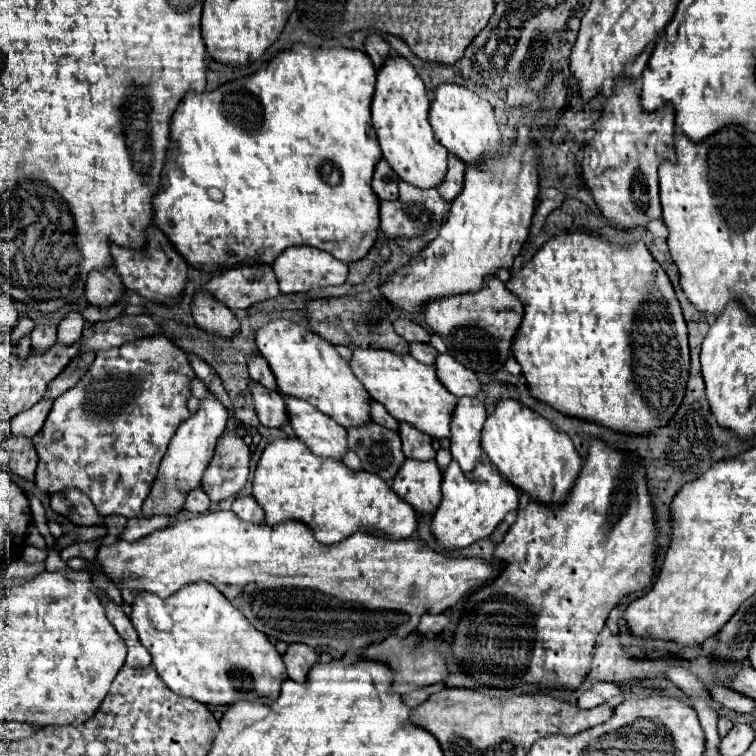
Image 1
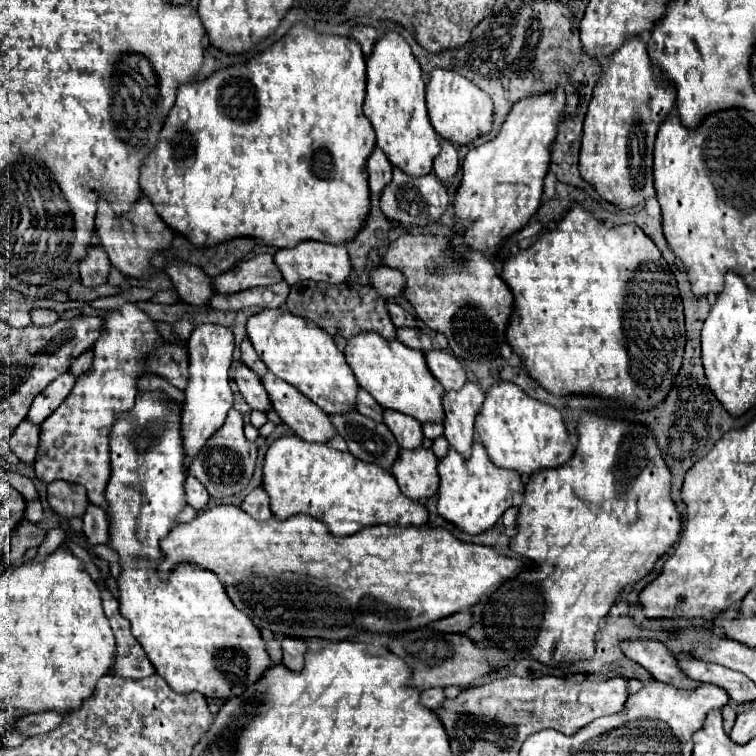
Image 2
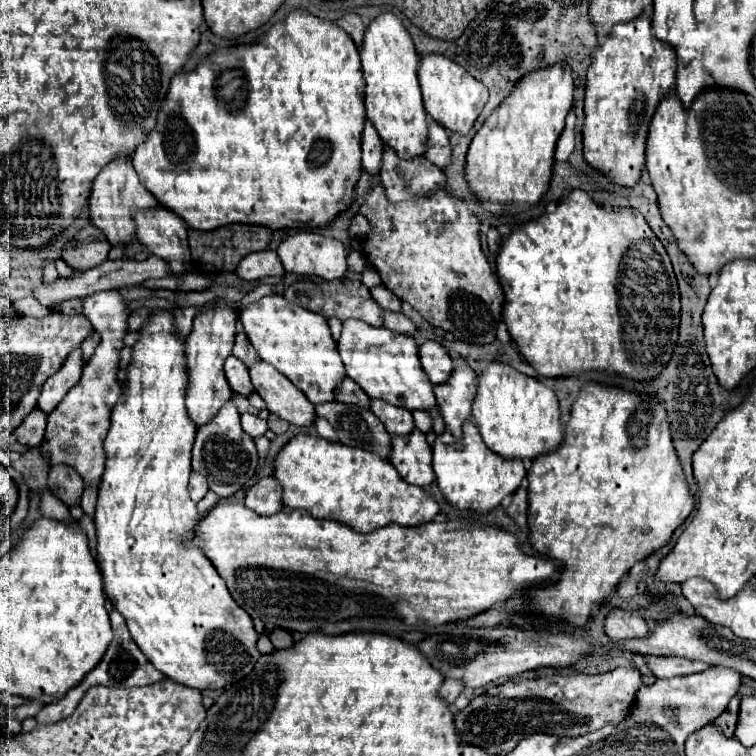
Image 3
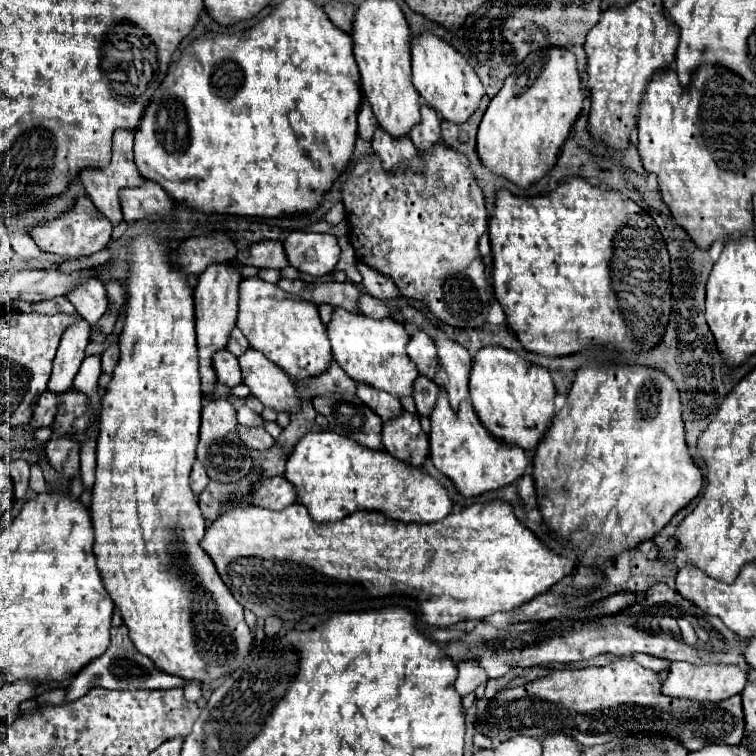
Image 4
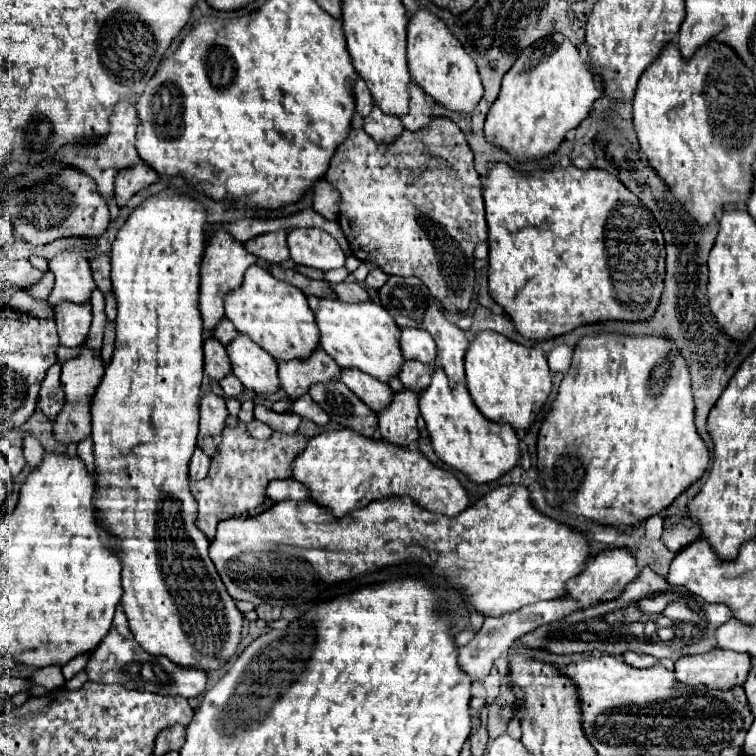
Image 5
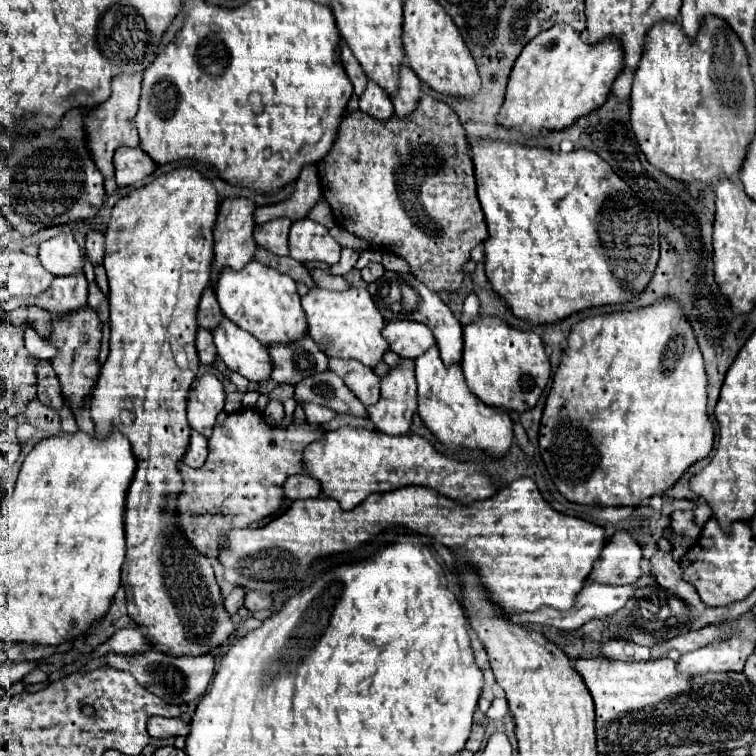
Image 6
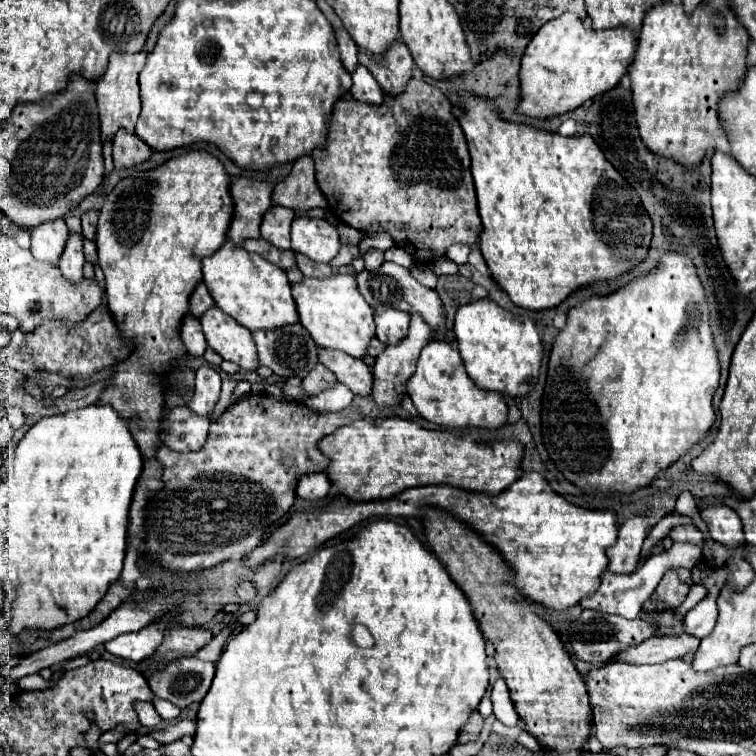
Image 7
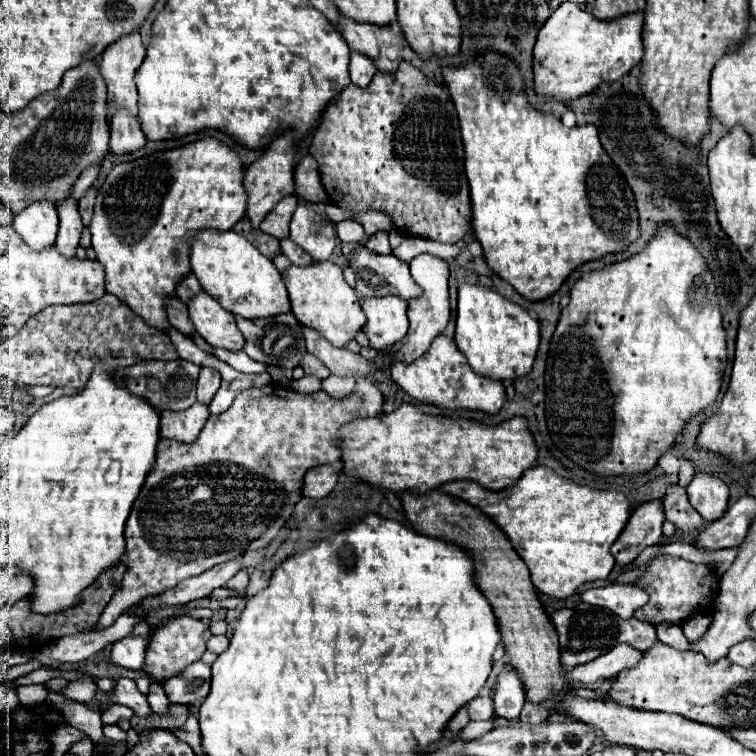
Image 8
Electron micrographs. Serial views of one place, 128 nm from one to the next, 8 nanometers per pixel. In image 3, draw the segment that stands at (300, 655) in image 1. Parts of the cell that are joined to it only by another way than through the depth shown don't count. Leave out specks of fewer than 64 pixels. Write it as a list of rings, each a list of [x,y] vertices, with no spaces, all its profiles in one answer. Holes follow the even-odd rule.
[[[276,628],[276,630],[272,630],[268,636],[270,636],[274,648],[288,648],[288,646],[292,644],[292,636],[290,636],[286,630]]]

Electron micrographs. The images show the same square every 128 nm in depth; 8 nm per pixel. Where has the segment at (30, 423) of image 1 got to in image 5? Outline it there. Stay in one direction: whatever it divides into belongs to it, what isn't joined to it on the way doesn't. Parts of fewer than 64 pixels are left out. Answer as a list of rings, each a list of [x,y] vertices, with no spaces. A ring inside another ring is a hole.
[[[62,300],[54,306],[54,320],[62,346],[78,346],[84,342],[90,322],[92,322],[92,306],[90,302],[70,302]]]

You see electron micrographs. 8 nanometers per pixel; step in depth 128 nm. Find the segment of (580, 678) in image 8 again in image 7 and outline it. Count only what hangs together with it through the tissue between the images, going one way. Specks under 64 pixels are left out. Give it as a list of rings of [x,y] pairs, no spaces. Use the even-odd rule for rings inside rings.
[[[680,634],[676,638],[668,636],[656,636],[650,640],[644,640],[642,644],[630,646],[628,650],[622,650],[612,658],[610,662],[622,662],[622,664],[656,664],[670,658],[682,658],[688,652],[694,652],[698,648],[698,638],[690,634]]]

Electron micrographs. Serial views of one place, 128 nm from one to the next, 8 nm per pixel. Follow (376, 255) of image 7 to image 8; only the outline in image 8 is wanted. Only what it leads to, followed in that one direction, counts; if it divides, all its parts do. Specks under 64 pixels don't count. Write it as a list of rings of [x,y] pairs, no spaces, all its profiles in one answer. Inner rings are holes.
[[[376,232],[368,240],[368,248],[378,252],[378,254],[390,254],[390,244],[388,244],[388,232]]]

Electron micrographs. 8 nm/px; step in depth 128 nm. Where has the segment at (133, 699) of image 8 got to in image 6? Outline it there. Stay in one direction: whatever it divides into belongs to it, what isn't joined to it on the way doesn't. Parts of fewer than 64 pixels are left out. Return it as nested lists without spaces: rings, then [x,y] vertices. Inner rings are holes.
[[[150,716],[148,718],[148,734],[154,738],[166,736],[186,736],[188,728],[180,718],[164,718],[164,716]]]

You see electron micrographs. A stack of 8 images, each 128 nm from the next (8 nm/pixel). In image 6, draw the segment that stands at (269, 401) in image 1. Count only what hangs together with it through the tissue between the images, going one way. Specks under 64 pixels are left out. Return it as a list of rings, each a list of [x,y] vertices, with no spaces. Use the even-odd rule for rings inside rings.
[[[198,328],[196,332],[196,350],[202,364],[212,364],[216,358],[216,348],[212,342],[212,334],[206,328]]]

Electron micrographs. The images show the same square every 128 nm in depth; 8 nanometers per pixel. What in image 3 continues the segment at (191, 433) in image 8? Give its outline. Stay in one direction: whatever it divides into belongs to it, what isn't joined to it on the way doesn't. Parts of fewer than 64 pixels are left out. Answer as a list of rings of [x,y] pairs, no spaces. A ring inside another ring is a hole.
[[[192,472],[190,474],[190,498],[194,500],[194,502],[200,502],[204,496],[206,496],[206,492],[208,492],[208,482],[206,482],[206,478],[204,478],[204,474],[200,474],[200,472]]]

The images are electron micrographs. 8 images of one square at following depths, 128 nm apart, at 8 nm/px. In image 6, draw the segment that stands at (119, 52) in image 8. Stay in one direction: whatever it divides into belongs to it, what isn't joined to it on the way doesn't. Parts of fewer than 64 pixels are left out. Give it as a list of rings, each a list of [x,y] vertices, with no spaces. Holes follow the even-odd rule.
[[[140,72],[138,74],[116,74],[112,78],[110,98],[88,110],[88,140],[92,146],[92,158],[104,178],[114,176],[112,156],[118,146],[138,146],[138,132],[134,126],[134,118],[138,114],[140,80],[142,80]]]

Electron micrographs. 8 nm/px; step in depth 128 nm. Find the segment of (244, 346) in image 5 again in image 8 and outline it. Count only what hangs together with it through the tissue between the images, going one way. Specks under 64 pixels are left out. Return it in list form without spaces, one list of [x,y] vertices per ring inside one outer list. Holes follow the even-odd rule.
[[[198,292],[186,302],[194,330],[210,344],[226,350],[242,350],[244,336],[236,328],[234,316],[224,310],[210,294]]]

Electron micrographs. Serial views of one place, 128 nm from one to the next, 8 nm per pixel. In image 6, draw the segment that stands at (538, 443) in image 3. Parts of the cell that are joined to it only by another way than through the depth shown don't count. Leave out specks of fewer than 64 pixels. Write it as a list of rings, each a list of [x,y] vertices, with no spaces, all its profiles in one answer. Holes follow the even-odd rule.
[[[476,316],[464,326],[462,372],[474,396],[504,410],[528,410],[538,402],[550,378],[550,362],[542,338],[532,330],[518,330],[498,316]]]

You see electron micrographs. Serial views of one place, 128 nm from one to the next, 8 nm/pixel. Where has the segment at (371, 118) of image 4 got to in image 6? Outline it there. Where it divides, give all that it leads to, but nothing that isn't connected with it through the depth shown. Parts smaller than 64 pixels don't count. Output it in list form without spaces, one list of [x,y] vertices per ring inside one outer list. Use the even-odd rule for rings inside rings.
[[[340,40],[340,56],[342,56],[342,64],[344,64],[344,70],[348,74],[348,78],[352,80],[354,84],[354,92],[356,96],[360,96],[364,92],[364,82],[366,82],[366,74],[360,66],[360,62],[356,60],[356,56],[352,54],[352,50],[348,48],[348,44],[344,40]]]

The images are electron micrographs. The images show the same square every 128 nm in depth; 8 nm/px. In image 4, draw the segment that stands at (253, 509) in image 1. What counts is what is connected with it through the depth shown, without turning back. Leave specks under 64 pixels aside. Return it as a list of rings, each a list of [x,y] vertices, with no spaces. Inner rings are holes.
[[[282,476],[262,478],[256,484],[256,490],[252,492],[250,502],[254,506],[280,510],[280,508],[286,508],[288,504],[296,502],[296,488]]]

